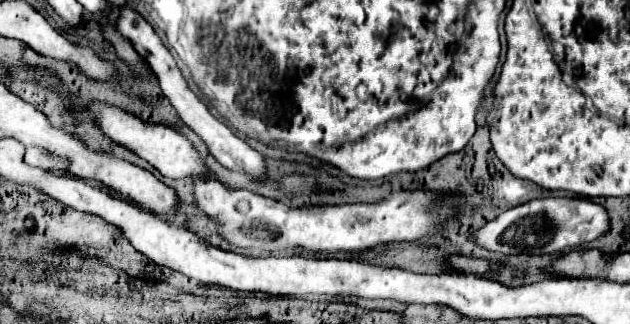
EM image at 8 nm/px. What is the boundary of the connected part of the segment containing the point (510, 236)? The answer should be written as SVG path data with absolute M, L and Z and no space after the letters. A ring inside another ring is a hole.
M548 197L548 199L534 199L510 211L504 211L494 221L480 227L474 233L474 239L488 251L496 251L502 255L512 253L544 255L544 253L558 253L562 249L570 249L582 243L590 243L600 235L604 235L608 229L610 229L610 217L602 205L582 197Z

